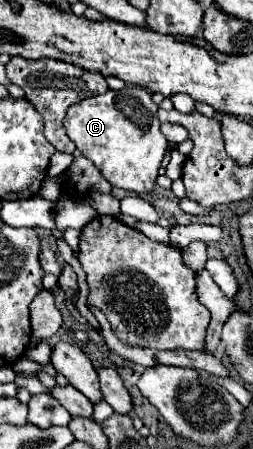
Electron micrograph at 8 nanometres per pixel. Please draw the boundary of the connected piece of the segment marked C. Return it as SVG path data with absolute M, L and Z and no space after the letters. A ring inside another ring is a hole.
M124 86L122 90L108 90L106 94L92 96L68 108L64 126L82 156L88 158L112 186L142 194L150 192L156 184L160 162L168 150L156 112L158 106L146 88Z

